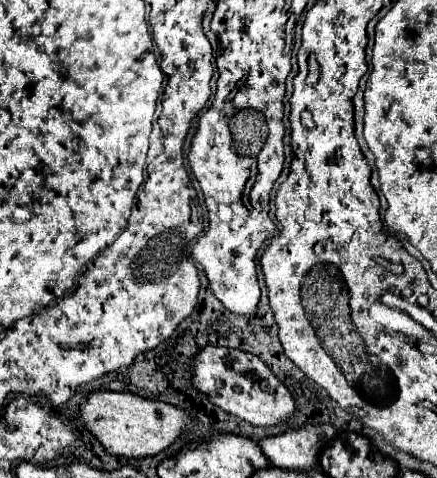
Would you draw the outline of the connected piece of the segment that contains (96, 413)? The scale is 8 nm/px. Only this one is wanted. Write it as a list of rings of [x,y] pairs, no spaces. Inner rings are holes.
[[[99,390],[89,394],[81,404],[81,418],[91,434],[105,446],[109,454],[123,458],[147,458],[169,448],[185,430],[189,430],[195,420],[187,410],[173,404],[147,400],[129,392],[107,392]]]

